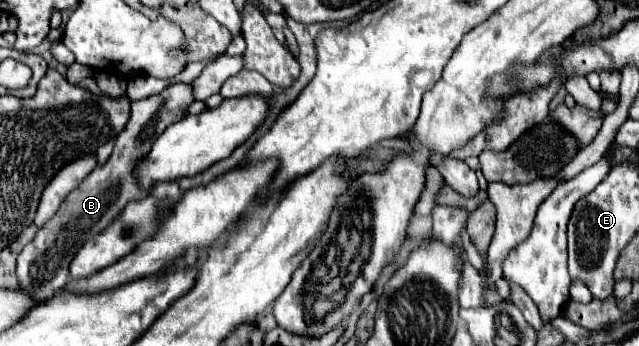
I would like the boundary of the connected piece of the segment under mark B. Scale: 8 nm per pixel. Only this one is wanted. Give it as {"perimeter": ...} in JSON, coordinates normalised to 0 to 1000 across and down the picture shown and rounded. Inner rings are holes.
{"perimeter":[[[277,237],[261,249],[255,266],[208,289],[205,341],[196,376],[183,393],[177,445],[164,480],[152,480],[95,590],[92,613],[58,671],[55,694],[36,717],[27,746],[27,798],[30,827],[42,844],[49,838],[58,861],[70,867],[89,850],[108,815],[108,763],[121,723],[133,705],[136,682],[152,682],[164,665],[174,636],[189,613],[189,601],[205,578],[221,578],[233,566],[233,549],[221,549],[205,509],[211,468],[236,434],[243,399],[268,358],[283,347],[293,329],[293,312],[302,301],[302,237]]]}

